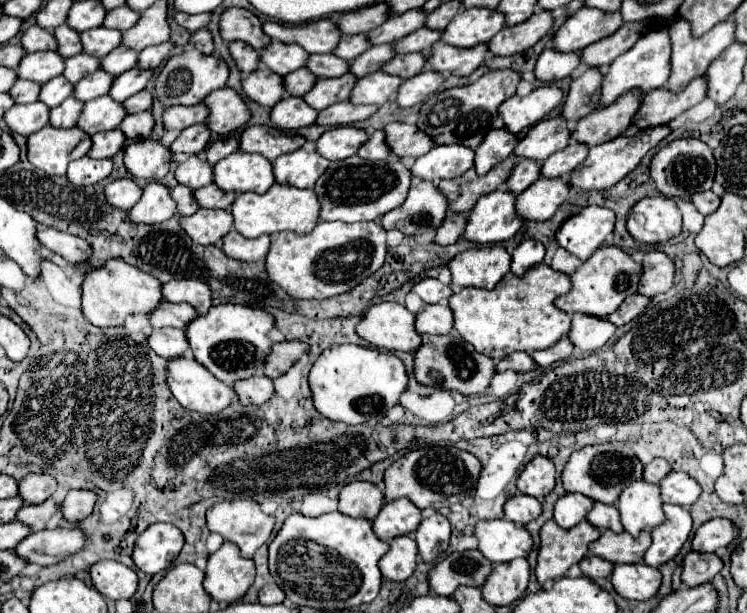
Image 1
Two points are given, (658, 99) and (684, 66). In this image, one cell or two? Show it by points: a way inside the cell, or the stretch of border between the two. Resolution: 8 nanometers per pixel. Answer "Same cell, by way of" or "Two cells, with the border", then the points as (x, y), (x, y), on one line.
Two cells, with the border (666, 87), (668, 91), (684, 91), (685, 86), (687, 86), (687, 84), (690, 84), (694, 79), (698, 79), (701, 76), (705, 75)

